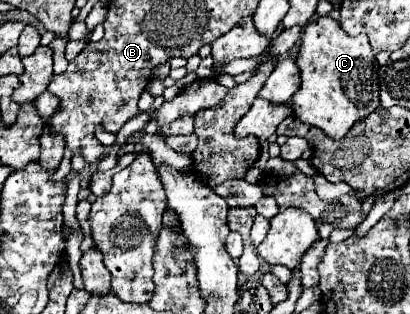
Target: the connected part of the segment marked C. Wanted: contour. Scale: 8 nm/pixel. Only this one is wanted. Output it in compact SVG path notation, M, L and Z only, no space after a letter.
M316 17L302 31L296 65L302 85L292 97L292 111L302 123L322 129L328 137L342 139L358 119L380 107L378 63L368 35L350 37L332 17Z

